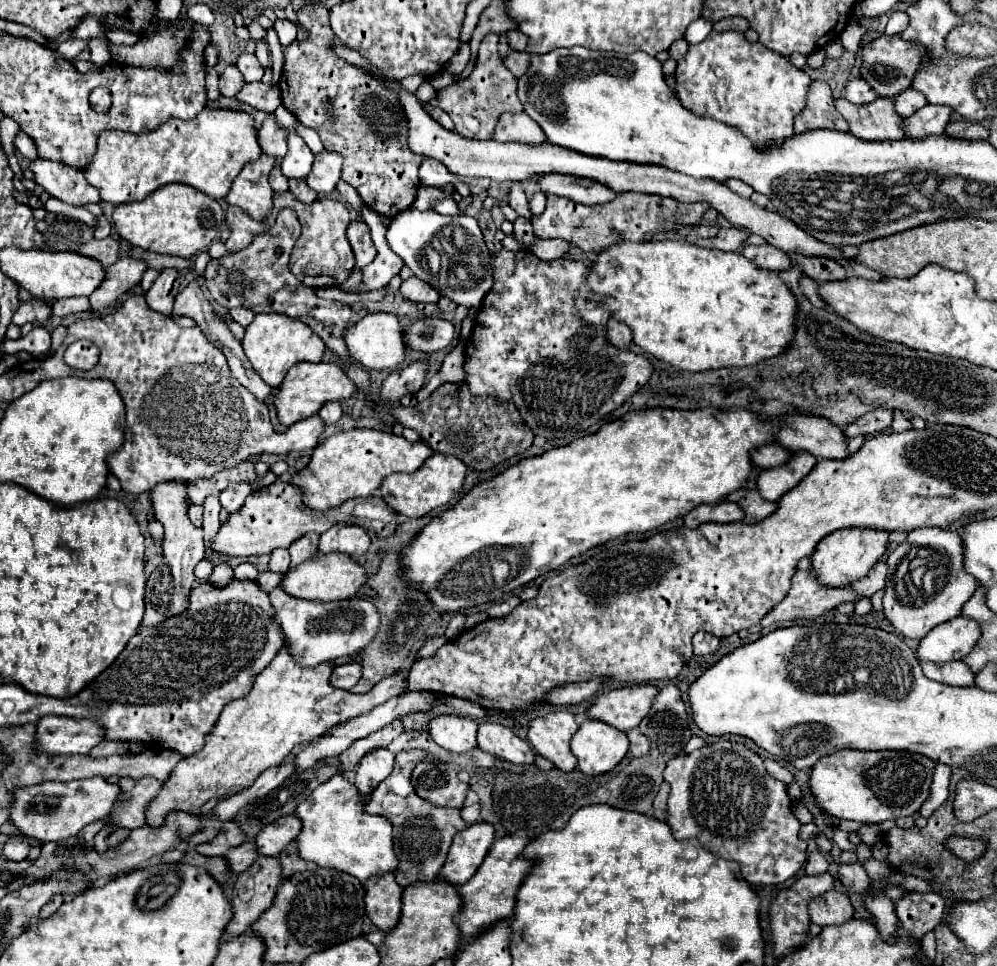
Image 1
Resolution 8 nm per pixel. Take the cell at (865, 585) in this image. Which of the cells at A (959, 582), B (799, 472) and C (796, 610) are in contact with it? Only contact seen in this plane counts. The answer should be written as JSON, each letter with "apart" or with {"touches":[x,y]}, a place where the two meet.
{"A":{"touches":[886,574]},"B":"apart","C":{"touches":[855,591]}}

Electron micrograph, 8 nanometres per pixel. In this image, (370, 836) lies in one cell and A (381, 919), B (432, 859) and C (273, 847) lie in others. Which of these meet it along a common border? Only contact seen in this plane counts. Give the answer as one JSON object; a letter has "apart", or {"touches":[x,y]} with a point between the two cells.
{"A":{"touches":[378,876]},"B":{"touches":[392,832]},"C":{"touches":[301,824]}}

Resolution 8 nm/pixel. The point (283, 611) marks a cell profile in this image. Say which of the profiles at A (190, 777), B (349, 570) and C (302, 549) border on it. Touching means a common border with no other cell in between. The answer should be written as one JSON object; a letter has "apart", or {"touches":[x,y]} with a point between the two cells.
{"A":{"touches":[302,664]},"B":{"touches":[314,600]},"C":"apart"}

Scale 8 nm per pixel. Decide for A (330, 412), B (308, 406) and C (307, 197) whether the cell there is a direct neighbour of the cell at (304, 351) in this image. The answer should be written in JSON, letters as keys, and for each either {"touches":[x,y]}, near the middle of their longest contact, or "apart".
{"A":"apart","B":{"touches":[295,364]},"C":"apart"}

